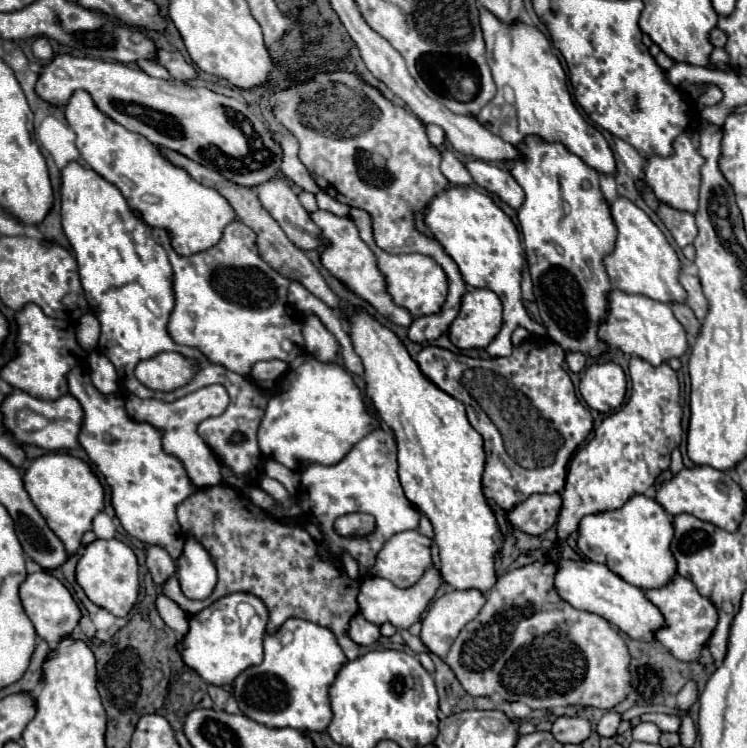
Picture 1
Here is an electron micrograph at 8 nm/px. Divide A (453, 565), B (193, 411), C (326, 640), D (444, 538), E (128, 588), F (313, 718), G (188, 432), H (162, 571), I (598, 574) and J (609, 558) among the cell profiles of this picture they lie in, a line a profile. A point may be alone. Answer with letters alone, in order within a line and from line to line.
A D
B G
C F
E
H
I
J

